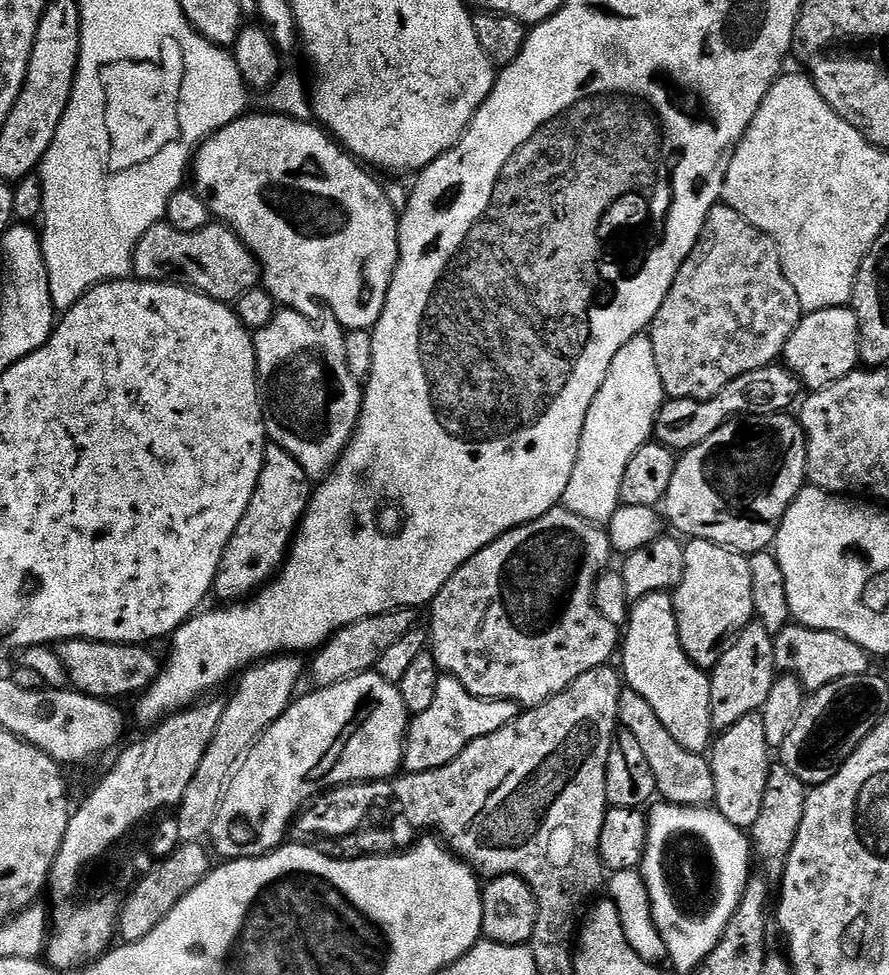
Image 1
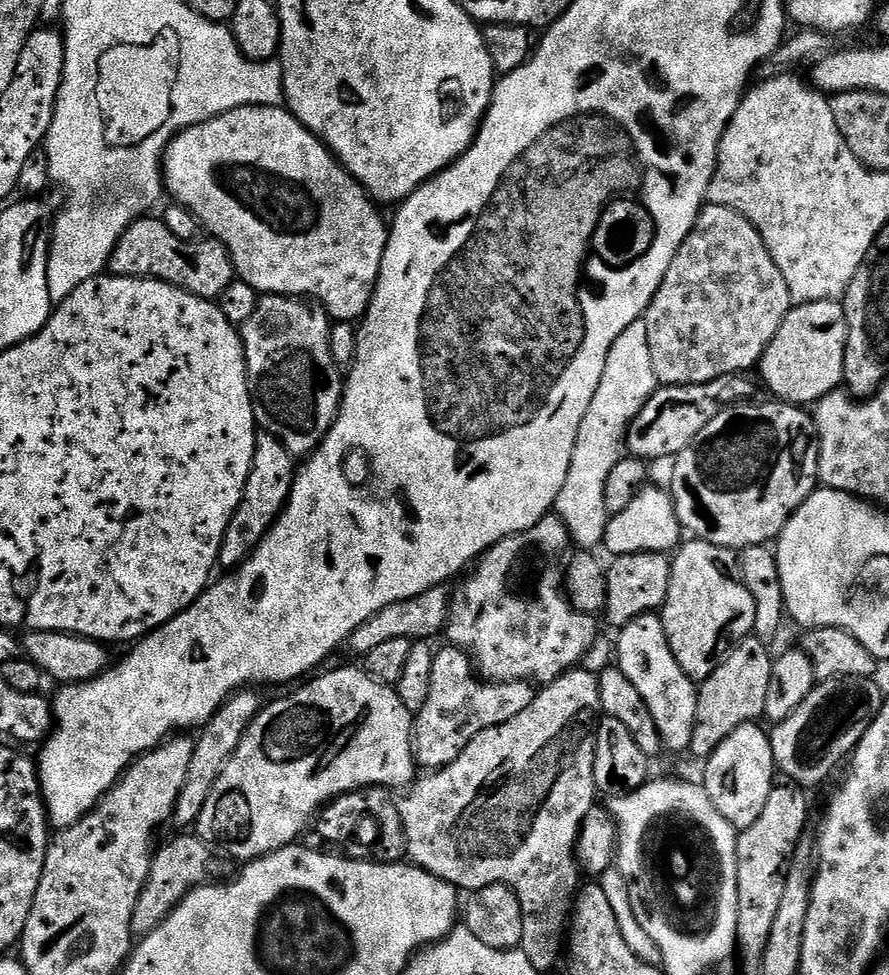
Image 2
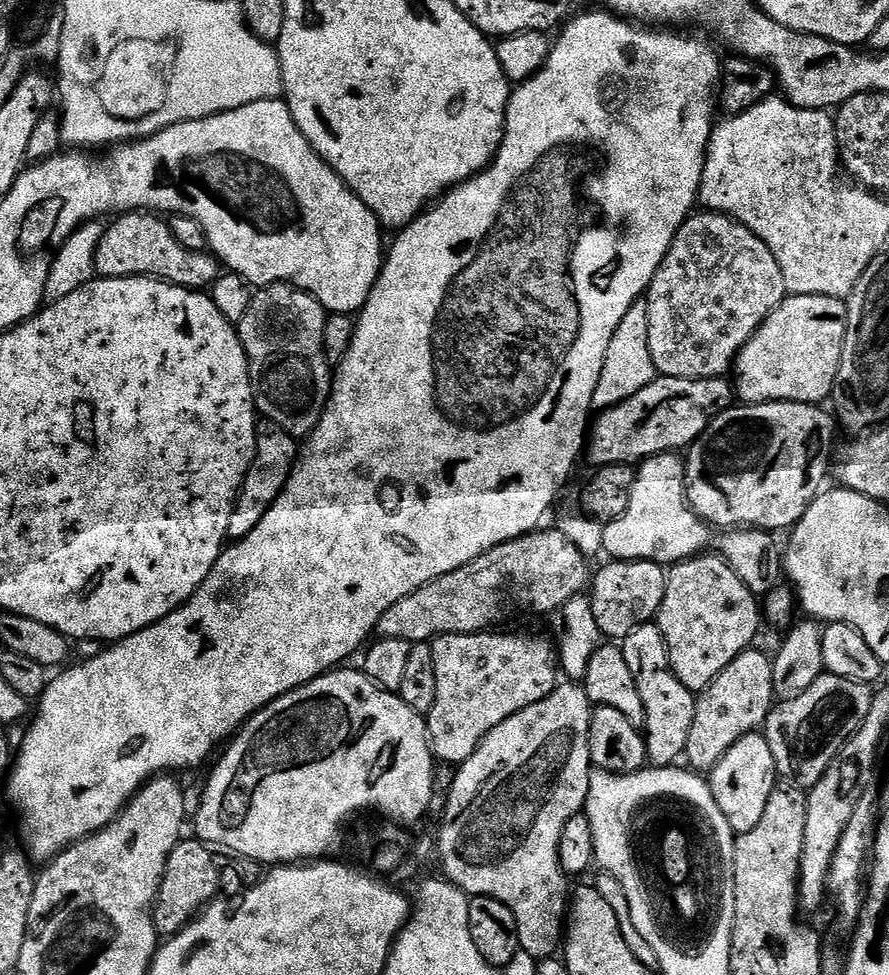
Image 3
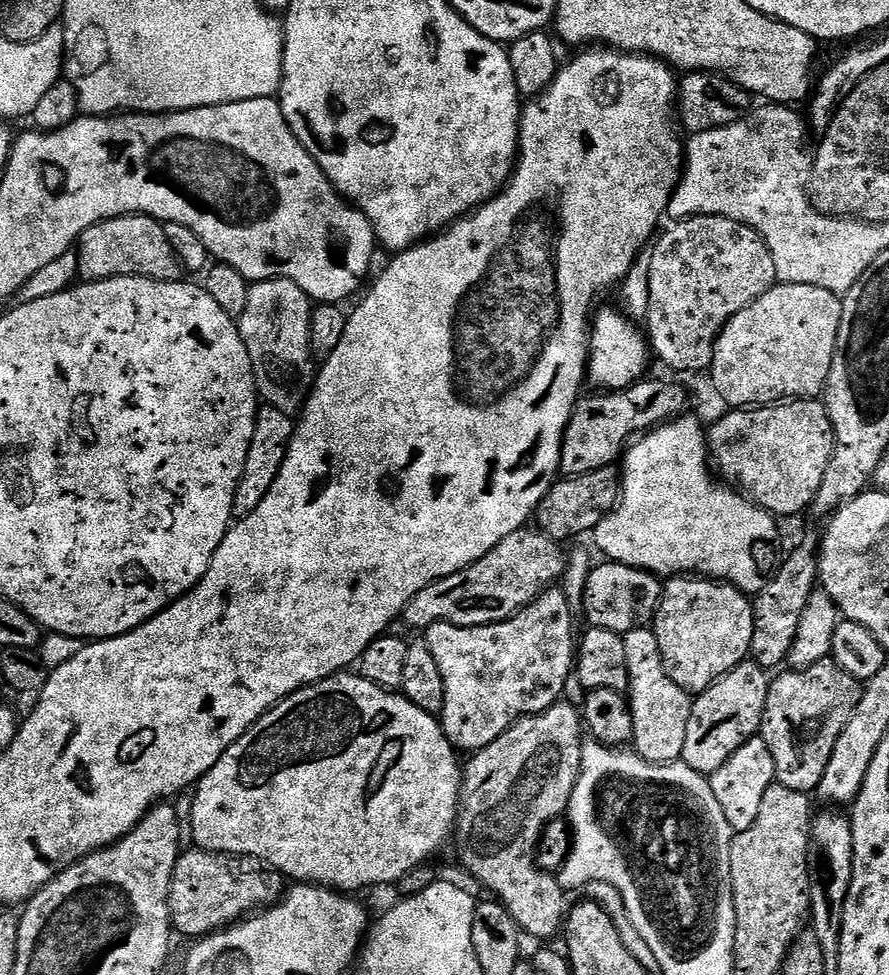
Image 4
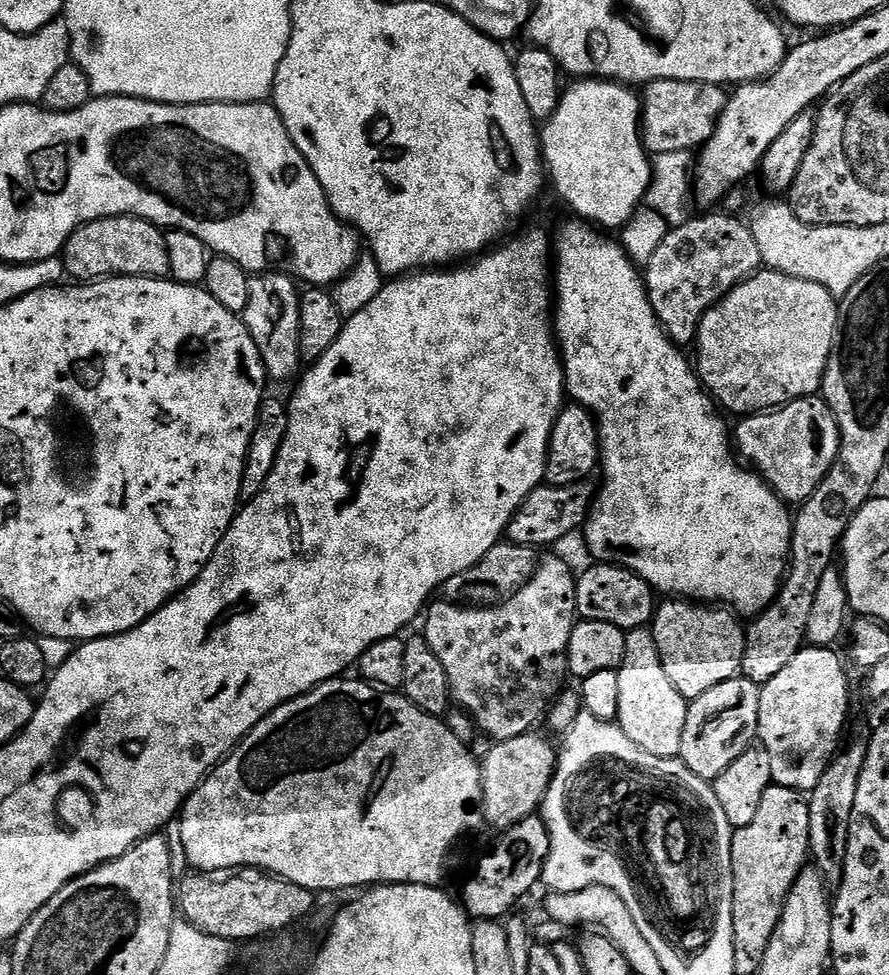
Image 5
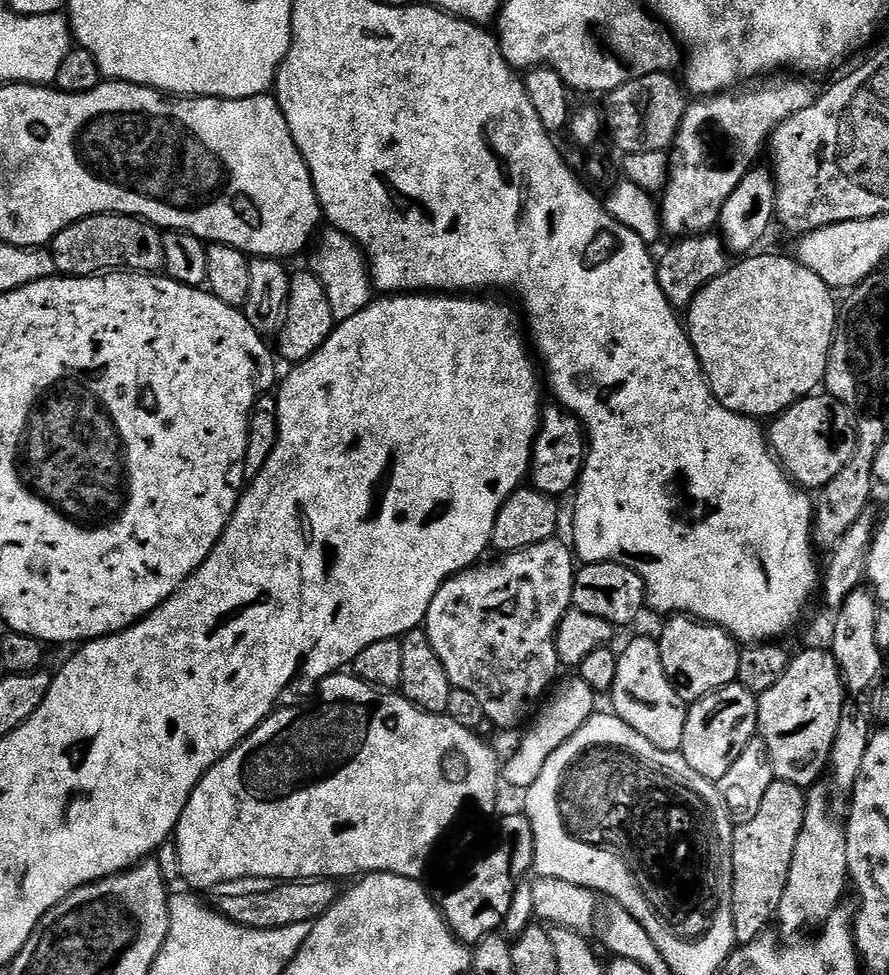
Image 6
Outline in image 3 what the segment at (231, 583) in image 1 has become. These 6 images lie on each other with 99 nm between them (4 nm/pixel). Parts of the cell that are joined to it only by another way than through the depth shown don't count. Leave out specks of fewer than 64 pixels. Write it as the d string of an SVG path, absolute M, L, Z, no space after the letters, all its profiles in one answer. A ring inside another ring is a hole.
M261 419L257 423L256 453L248 468L246 478L242 482L240 493L236 495L236 504L232 507L230 514L228 535L233 541L246 538L254 530L254 526L258 526L258 522L262 522L266 510L270 510L270 506L274 506L278 494L282 494L298 459L296 444L298 444L297 437L286 434L286 430L282 430L282 426L266 419Z

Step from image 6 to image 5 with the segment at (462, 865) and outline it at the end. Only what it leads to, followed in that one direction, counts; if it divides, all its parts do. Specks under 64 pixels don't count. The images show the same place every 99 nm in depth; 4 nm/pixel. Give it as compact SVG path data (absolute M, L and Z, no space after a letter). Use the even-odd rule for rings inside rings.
M533 814L522 818L522 822L503 829L499 836L500 840L494 841L481 854L472 877L464 884L462 907L473 921L500 920L507 917L513 911L511 908L535 884L541 883L540 875L548 861L550 834L543 815Z

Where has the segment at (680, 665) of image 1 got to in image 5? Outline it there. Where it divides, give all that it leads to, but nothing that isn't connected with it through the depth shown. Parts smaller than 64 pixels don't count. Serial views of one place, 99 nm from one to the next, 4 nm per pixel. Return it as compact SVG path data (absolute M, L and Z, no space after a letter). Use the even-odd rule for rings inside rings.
M647 628L625 631L626 654L618 669L618 714L616 720L626 738L632 739L646 754L671 760L682 750L682 730L686 730L689 701L670 682L662 670L662 658L654 642L654 634Z

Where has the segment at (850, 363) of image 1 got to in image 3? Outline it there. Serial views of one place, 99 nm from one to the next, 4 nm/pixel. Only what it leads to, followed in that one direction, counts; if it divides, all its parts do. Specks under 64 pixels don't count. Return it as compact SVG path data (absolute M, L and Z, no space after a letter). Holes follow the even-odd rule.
M787 295L776 309L769 314L762 322L762 326L750 338L750 342L746 342L746 346L741 348L739 354L736 355L736 363L734 365L734 373L736 372L736 380L734 379L734 392L737 397L740 396L745 405L749 404L769 404L770 402L778 402L779 400L789 400L790 402L802 402L803 404L819 404L823 405L825 401L832 395L832 387L838 378L838 366L842 362L842 346L846 338L846 326L848 325L848 306L844 300L835 300L829 296L794 296Z

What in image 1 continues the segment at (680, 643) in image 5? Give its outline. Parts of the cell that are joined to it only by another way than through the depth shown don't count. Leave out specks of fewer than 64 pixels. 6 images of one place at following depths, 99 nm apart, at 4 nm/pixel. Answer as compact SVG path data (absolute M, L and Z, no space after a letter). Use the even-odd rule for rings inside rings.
M689 539L684 544L686 570L682 574L682 582L674 590L672 605L678 622L678 638L682 650L686 652L690 662L697 667L711 670L722 658L726 645L735 638L741 630L753 623L756 616L756 603L752 593L752 565L749 557L742 552L733 552L709 540Z

